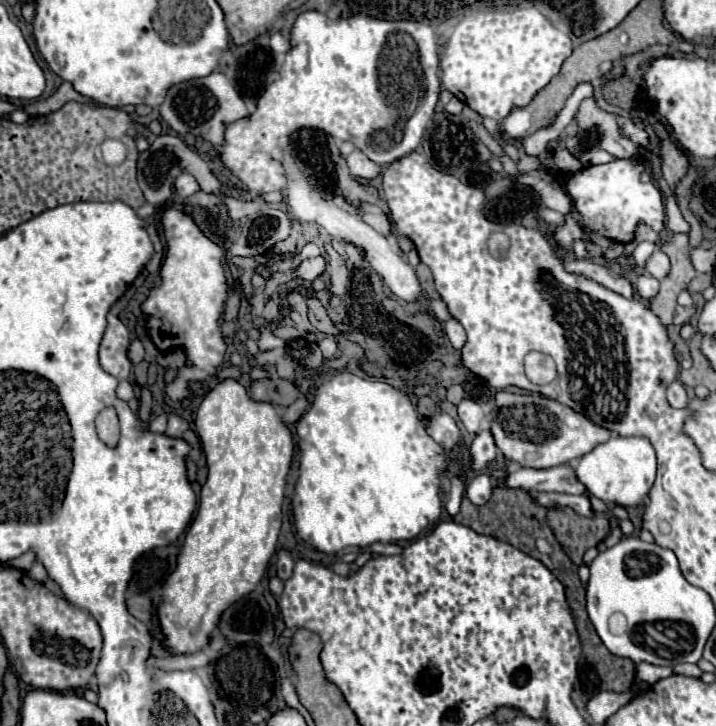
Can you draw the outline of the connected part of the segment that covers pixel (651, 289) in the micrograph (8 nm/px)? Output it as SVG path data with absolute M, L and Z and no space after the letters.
M646 272L632 274L632 282L634 282L634 288L636 288L638 296L644 298L644 300L650 300L658 292L658 286L660 286L660 282Z

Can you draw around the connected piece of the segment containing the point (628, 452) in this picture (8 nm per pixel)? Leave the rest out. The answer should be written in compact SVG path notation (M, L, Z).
M612 436L580 458L576 476L592 496L606 504L618 504L624 508L640 506L648 498L648 490L656 480L656 452L652 450L652 442L644 436Z

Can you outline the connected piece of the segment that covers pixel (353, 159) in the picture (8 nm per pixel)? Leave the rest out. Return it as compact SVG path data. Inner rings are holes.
M354 150L348 158L346 158L346 162L348 162L348 168L350 168L350 174L354 176L354 178L374 178L374 176L378 176L380 174L380 166L378 164L374 164L364 152L360 152L360 150Z

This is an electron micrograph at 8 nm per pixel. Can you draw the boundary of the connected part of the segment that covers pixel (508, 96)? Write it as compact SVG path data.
M516 6L516 8L492 8L492 12L472 12L466 16L450 34L446 50L440 56L442 86L452 92L460 102L470 106L482 118L504 120L512 108L526 108L536 94L558 76L564 60L572 54L572 40L554 28L536 6Z

